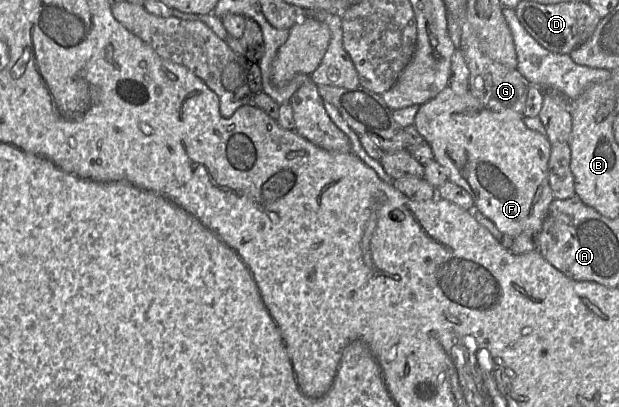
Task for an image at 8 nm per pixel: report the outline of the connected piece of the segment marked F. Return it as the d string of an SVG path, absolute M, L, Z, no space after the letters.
M447 86L434 98L419 107L414 120L414 126L431 147L434 154L434 160L448 170L449 180L464 188L472 196L475 206L474 211L480 211L490 219L501 232L512 237L516 237L522 232L538 233L542 228L545 217L547 216L549 206L554 200L548 178L548 161L551 154L552 144L546 136L529 129L525 125L523 118L524 115L514 112L501 113L492 111L474 97L470 91L466 94L458 94Z

